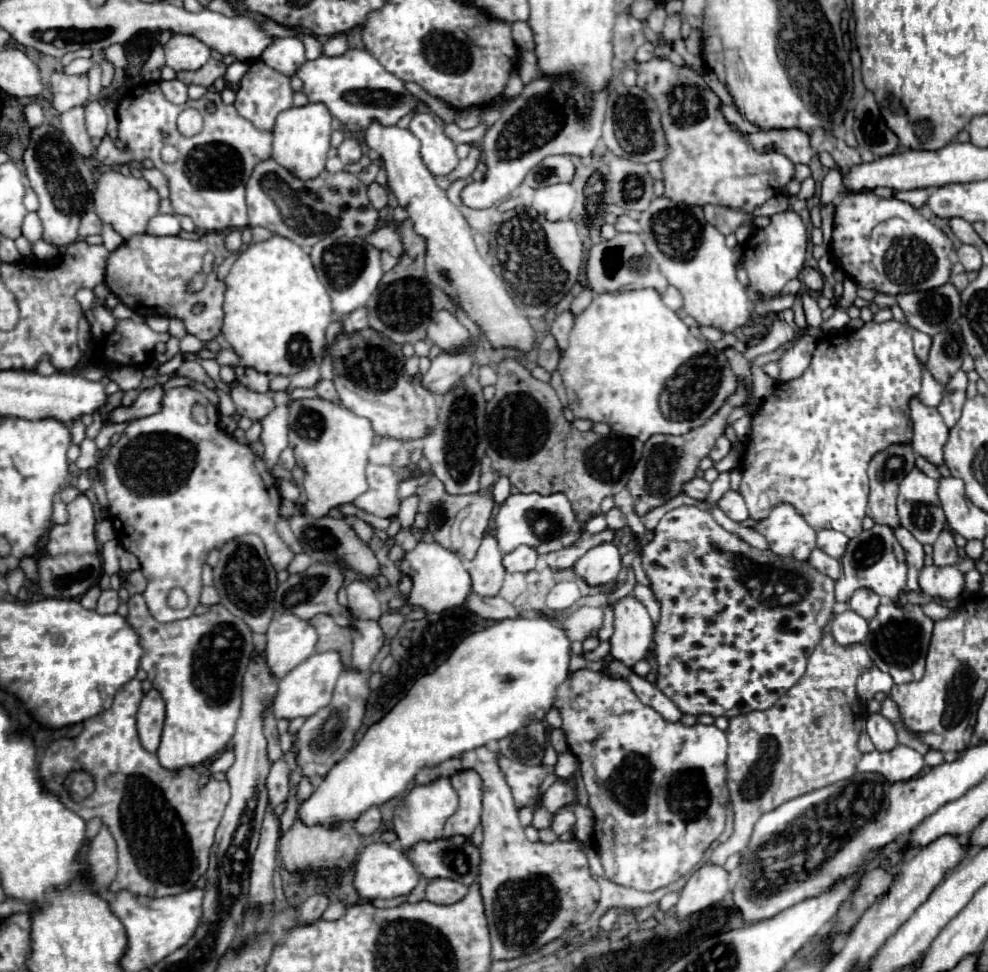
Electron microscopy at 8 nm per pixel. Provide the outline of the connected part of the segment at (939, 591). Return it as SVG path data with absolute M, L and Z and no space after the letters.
M925 566L919 572L919 586L925 594L941 600L955 600L965 588L965 574L955 566Z

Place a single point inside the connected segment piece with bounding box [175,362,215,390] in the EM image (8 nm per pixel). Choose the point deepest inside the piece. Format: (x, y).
(193, 370)

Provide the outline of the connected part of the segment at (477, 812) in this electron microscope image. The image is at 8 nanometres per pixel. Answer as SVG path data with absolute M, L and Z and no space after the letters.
M461 770L451 776L451 786L459 796L457 812L445 824L445 838L461 834L471 838L473 830L479 824L481 816L481 800L483 800L483 782L475 770Z

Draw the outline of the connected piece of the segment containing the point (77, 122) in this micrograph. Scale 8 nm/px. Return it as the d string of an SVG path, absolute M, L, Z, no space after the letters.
M73 108L65 114L61 114L61 130L75 148L75 152L83 158L91 158L95 148L91 144L91 138L85 130L85 114L83 108Z

